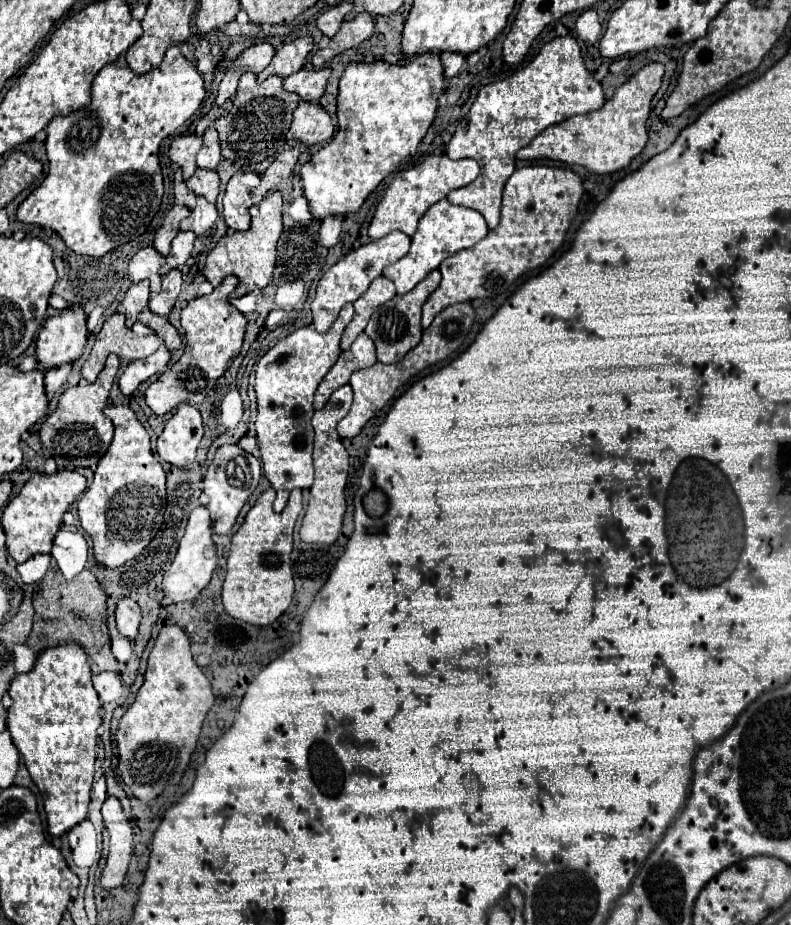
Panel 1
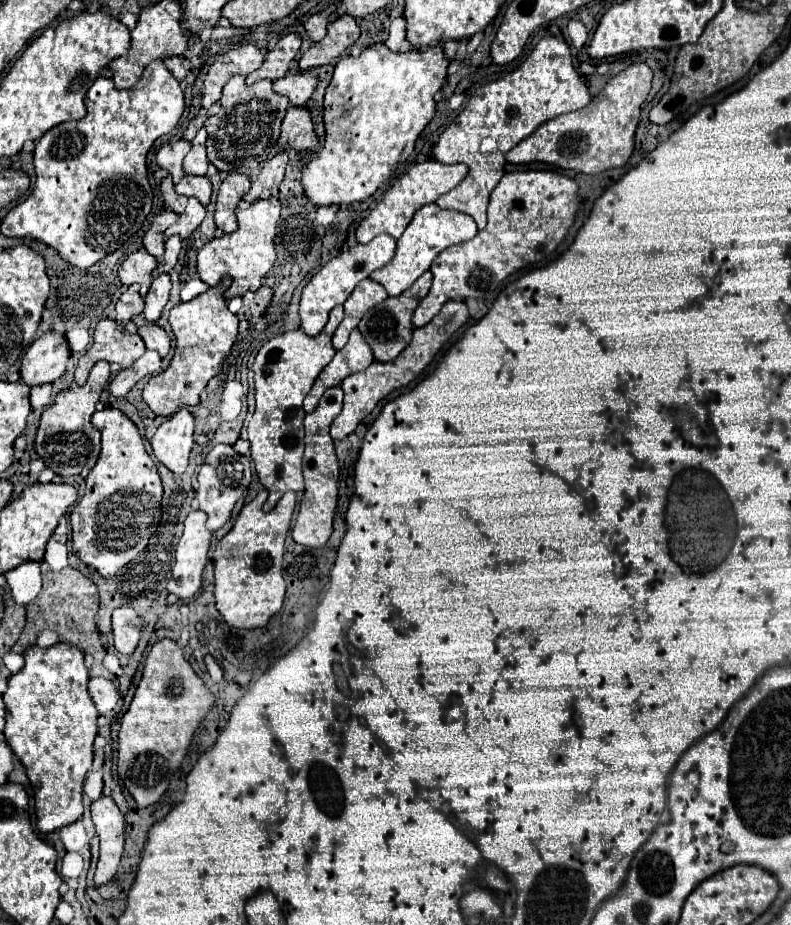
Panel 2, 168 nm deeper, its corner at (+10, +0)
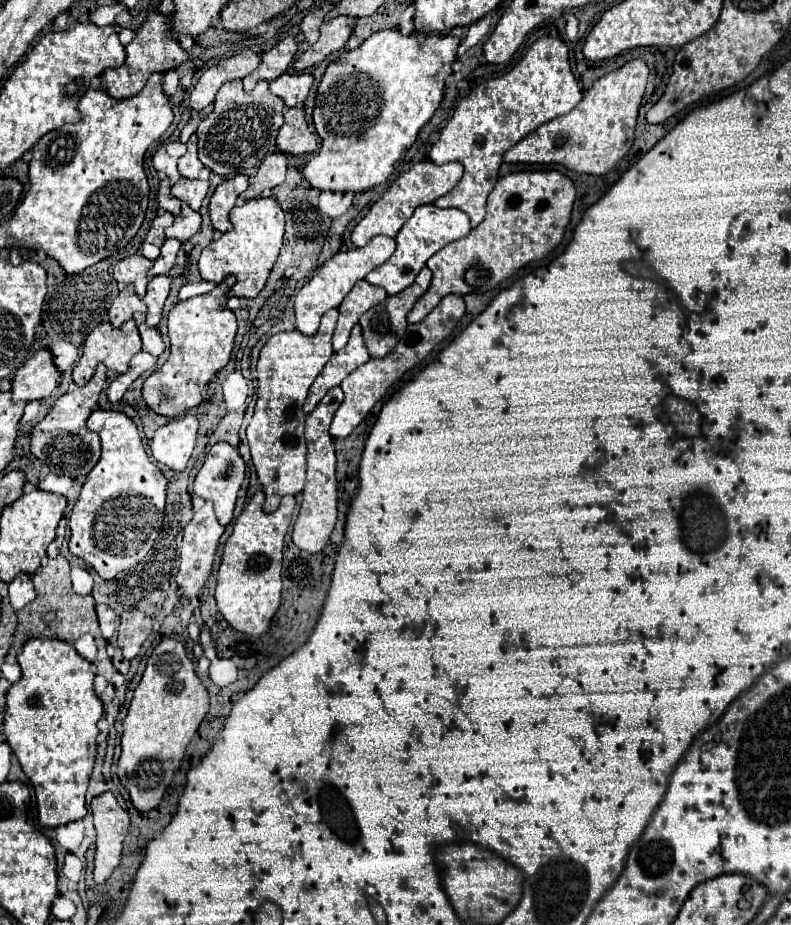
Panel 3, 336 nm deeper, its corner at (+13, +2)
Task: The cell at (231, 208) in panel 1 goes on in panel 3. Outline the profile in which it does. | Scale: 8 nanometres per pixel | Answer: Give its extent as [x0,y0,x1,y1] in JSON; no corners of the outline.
[209,176,247,232]

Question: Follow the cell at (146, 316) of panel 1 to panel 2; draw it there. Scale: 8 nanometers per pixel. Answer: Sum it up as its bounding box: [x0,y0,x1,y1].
[132,316,170,358]

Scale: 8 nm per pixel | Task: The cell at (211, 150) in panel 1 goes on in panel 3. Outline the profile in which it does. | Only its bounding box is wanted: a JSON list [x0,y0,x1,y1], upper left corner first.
[179,134,203,178]

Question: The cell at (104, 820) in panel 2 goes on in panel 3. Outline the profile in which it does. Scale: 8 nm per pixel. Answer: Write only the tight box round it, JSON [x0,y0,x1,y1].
[91,792,129,884]

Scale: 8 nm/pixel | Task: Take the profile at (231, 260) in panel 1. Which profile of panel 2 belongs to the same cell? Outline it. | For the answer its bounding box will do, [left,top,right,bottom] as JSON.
[198,196,280,300]

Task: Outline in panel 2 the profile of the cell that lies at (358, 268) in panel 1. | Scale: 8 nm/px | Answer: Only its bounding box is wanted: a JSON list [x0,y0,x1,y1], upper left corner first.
[300,234,396,336]

